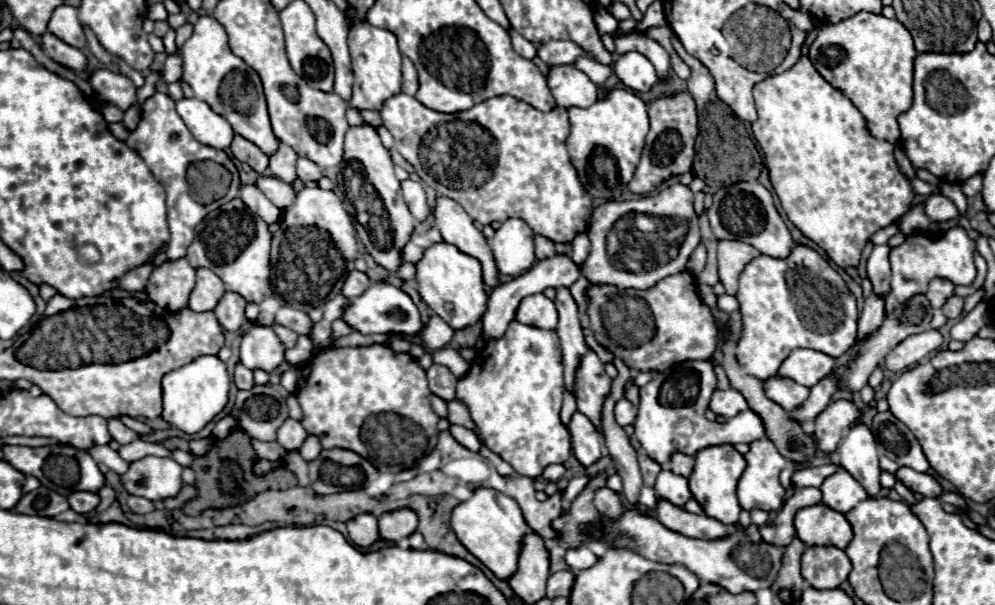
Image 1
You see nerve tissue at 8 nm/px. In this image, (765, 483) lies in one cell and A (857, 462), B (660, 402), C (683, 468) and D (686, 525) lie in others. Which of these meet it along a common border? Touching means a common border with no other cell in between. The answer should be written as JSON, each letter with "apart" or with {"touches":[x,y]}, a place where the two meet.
{"A":"apart","B":{"touches":[757,439]},"C":"apart","D":"apart"}

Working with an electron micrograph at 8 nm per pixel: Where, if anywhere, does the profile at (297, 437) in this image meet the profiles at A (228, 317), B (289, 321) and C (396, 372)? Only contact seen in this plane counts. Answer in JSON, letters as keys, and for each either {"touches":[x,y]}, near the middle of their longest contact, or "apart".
{"A":"apart","B":"apart","C":{"touches":[304,427]}}

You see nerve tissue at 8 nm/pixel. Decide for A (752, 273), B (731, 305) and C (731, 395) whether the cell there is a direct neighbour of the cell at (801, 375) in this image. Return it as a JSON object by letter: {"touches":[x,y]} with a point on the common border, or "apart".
{"A":{"touches":[805,348]},"B":"apart","C":"apart"}

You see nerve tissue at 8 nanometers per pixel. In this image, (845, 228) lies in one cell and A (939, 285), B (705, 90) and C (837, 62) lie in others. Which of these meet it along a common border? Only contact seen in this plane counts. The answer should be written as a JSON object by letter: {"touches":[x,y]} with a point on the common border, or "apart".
{"A":"apart","B":{"touches":[754,140]},"C":{"touches":[850,101]}}

